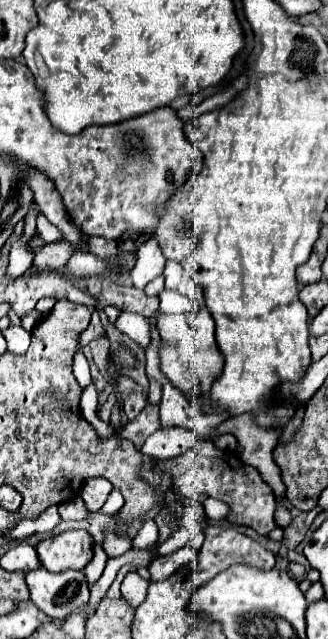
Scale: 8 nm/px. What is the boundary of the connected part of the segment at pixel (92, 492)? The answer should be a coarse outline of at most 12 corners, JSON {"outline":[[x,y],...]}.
{"outline":[[88,479],[80,491],[86,509],[96,513],[106,503],[112,485]]}

